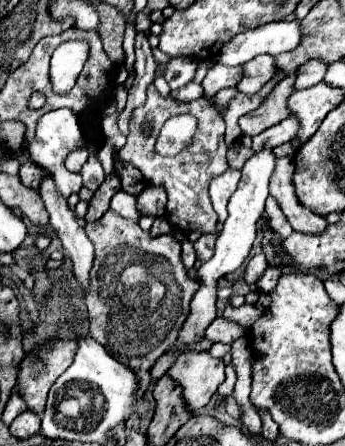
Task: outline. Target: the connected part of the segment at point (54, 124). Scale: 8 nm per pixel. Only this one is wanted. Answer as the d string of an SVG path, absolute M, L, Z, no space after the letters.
M55 109L51 113L45 113L39 121L37 121L37 133L35 133L35 143L29 147L29 153L31 153L31 159L35 159L37 165L41 165L43 169L47 169L53 179L55 179L55 185L59 187L59 191L63 191L65 197L69 197L71 193L77 193L83 183L81 183L81 175L73 175L65 169L65 159L71 151L79 149L81 147L81 141L85 141L83 137L83 131L79 129L77 125L77 119L75 115L69 111L69 109Z

